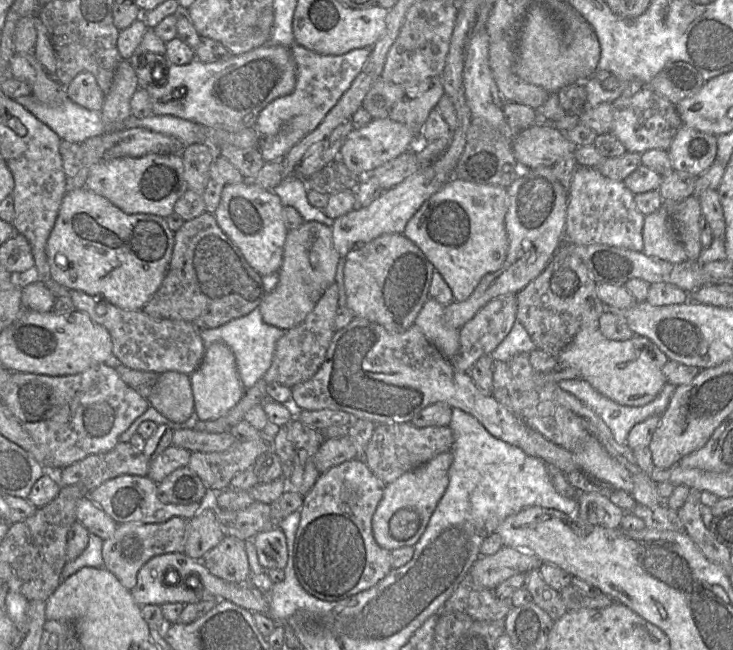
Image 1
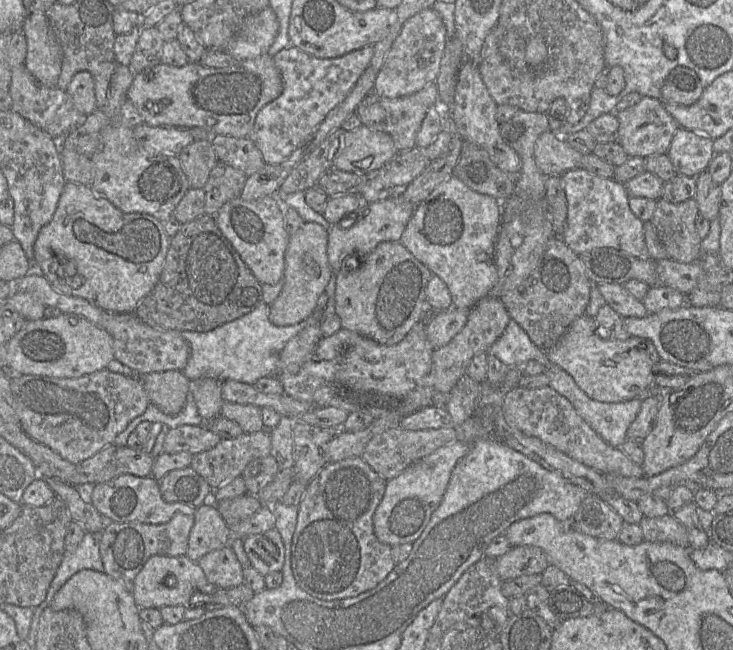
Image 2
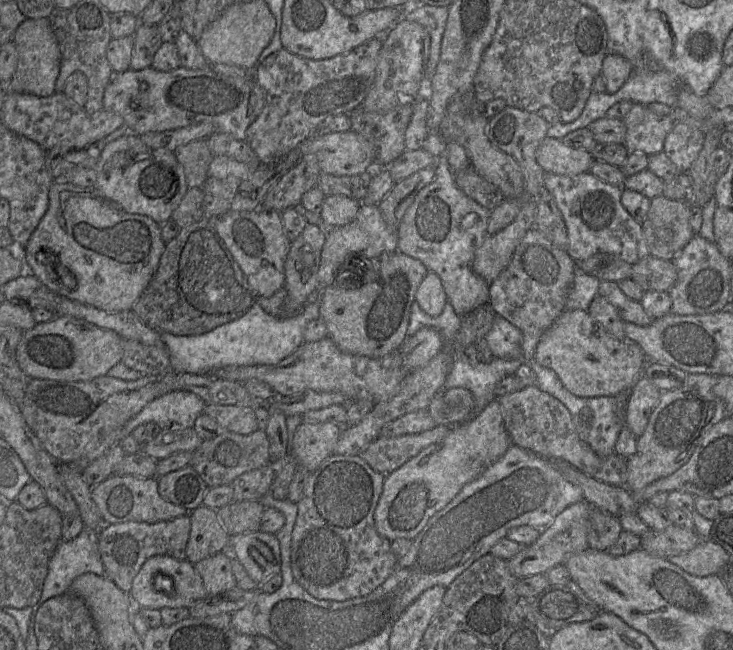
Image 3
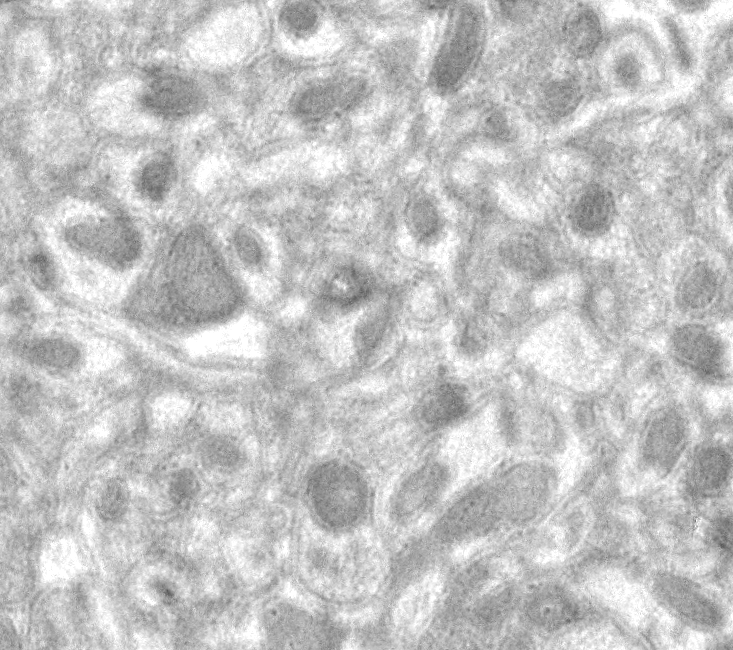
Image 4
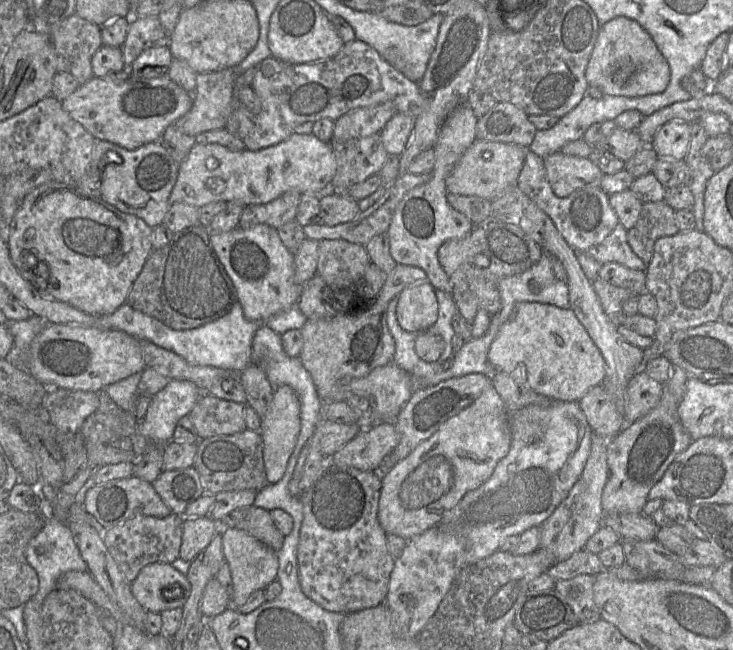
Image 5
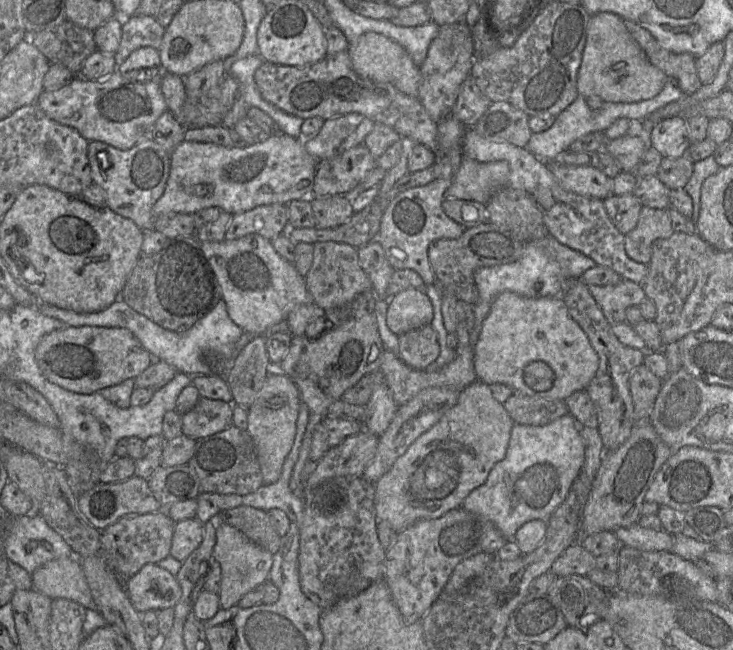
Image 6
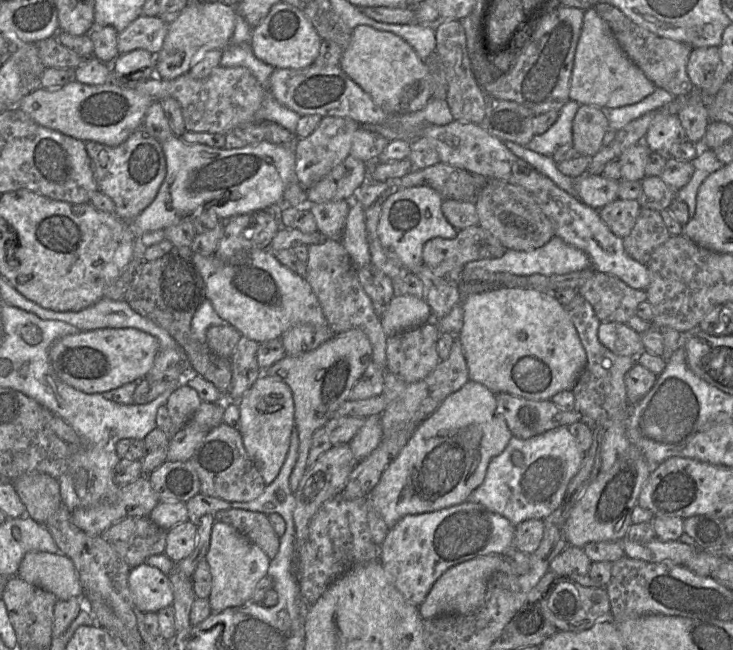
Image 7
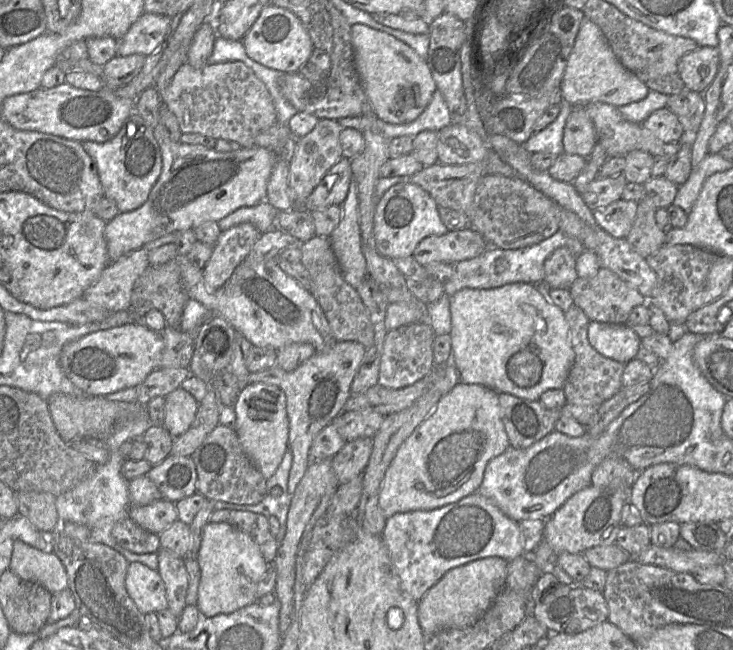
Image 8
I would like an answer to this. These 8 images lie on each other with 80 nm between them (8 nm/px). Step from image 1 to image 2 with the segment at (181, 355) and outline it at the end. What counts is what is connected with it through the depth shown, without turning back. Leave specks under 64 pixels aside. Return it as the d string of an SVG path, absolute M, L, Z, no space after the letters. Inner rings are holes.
M34 265L33 271L13 283L14 292L30 293L46 307L55 307L62 314L82 316L104 329L112 338L114 358L130 368L136 376L171 370L183 371L187 365L190 348L181 332L157 330L144 323L134 313L110 313L92 305L83 298L63 294L55 290L47 278L39 273Z

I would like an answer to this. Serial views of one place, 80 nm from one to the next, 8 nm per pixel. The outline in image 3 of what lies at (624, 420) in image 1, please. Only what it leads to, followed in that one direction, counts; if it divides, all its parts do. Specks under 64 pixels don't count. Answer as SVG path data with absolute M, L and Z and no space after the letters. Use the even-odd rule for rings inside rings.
M528 363L535 373L535 385L559 400L569 410L572 422L580 439L587 443L599 456L607 456L615 451L618 435L625 426L624 412L627 394L618 397L578 397L569 392L552 370L540 364Z

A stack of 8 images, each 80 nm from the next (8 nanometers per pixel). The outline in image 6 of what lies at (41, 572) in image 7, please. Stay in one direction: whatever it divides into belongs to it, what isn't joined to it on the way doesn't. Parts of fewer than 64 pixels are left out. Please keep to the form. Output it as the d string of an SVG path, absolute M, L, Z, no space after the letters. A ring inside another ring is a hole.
M75 556L49 561L36 569L31 578L33 588L51 599L64 598L96 610L85 574Z

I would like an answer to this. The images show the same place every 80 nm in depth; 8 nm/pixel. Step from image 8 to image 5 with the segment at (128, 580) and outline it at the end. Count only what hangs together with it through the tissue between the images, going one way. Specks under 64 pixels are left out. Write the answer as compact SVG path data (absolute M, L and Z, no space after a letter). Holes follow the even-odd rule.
M155 562L140 570L130 583L130 589L142 608L160 614L182 608L191 585L186 575L171 564Z

